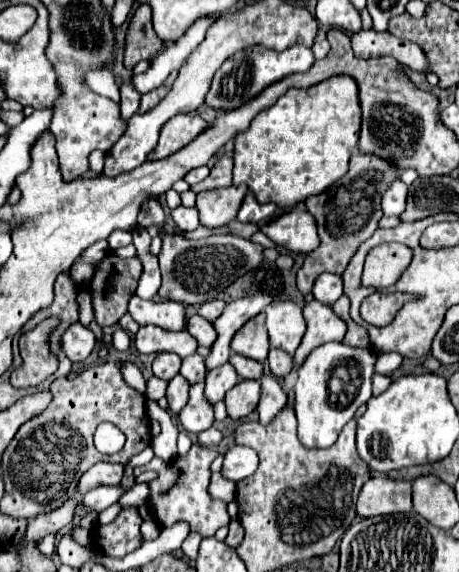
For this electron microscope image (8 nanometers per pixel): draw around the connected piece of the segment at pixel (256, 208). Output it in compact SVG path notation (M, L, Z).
M247 193L245 195L245 199L243 199L243 205L241 205L241 209L239 209L239 213L237 213L237 221L241 221L241 223L259 223L259 221L263 221L263 219L267 219L267 217L271 217L273 213L275 213L275 205L273 203L267 203L267 205L261 205L261 203L257 203L257 199L253 197L253 193Z

